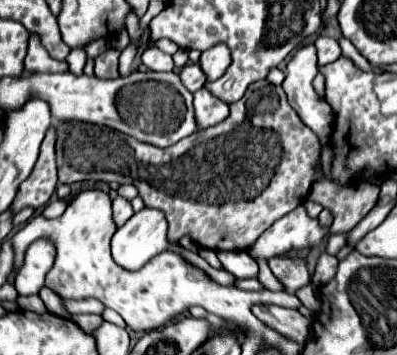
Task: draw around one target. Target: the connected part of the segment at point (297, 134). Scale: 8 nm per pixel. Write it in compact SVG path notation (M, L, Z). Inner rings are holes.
M267 80L251 84L247 88L247 94L231 106L231 114L223 122L215 124L213 128L199 130L191 134L191 138L183 138L171 148L157 148L139 142L127 134L121 134L117 130L111 130L107 126L97 126L77 120L57 122L55 134L57 134L55 152L57 152L59 184L71 184L79 180L135 184L145 206L159 208L165 214L169 222L171 242L177 242L183 234L189 234L191 238L195 238L199 246L211 250L247 250L277 218L285 216L287 212L303 204L315 180L313 168L321 148L315 134L307 130L307 126L303 126L295 110L291 110L283 94L283 88L273 86Z

